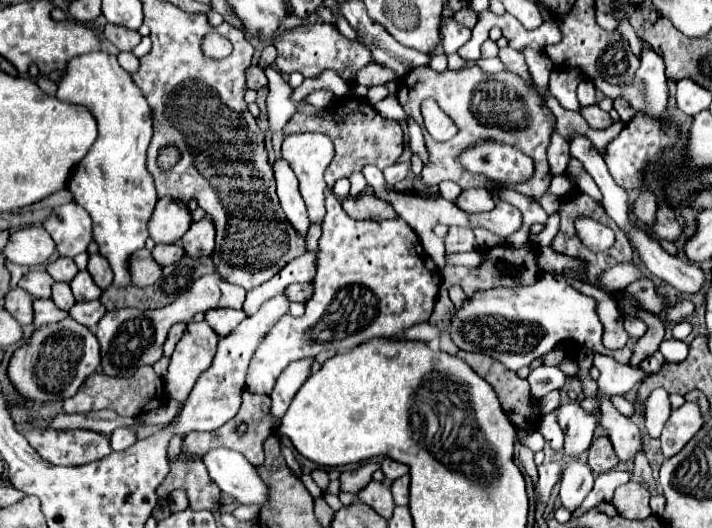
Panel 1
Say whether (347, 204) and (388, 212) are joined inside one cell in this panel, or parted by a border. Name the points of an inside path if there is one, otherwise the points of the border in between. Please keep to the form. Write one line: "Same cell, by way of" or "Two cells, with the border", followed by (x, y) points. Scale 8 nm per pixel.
Same cell, by way of (364, 212)

